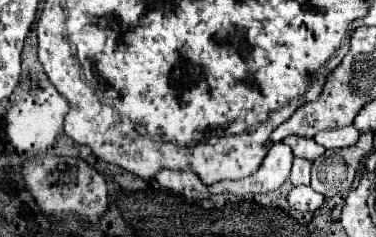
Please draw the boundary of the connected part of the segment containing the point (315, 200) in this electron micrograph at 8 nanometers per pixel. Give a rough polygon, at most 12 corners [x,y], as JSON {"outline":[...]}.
{"outline":[[294,187],[288,205],[296,211],[316,211],[324,197],[312,187]]}

